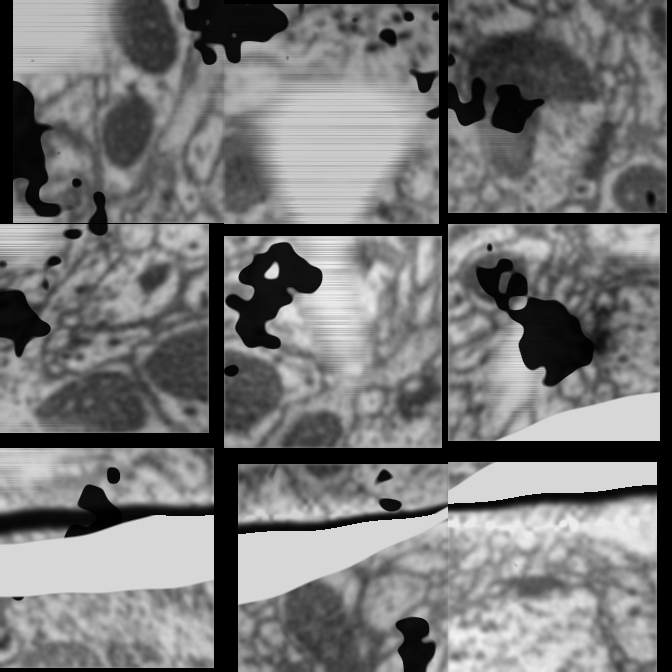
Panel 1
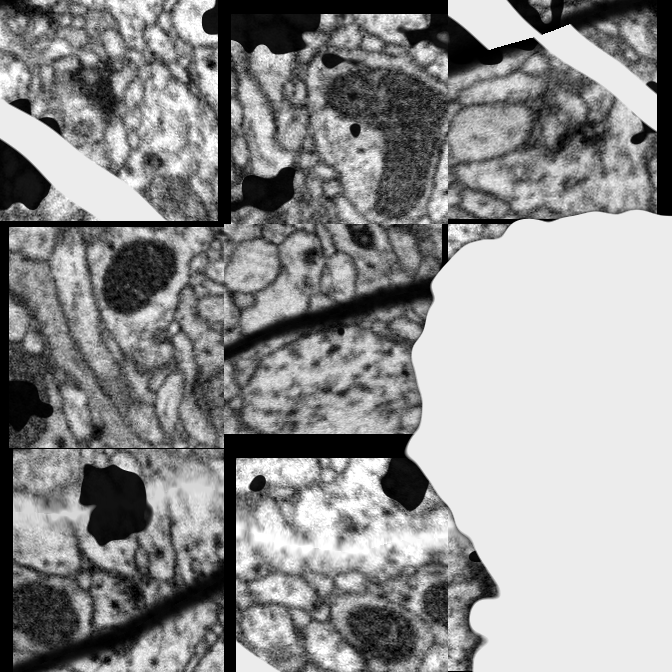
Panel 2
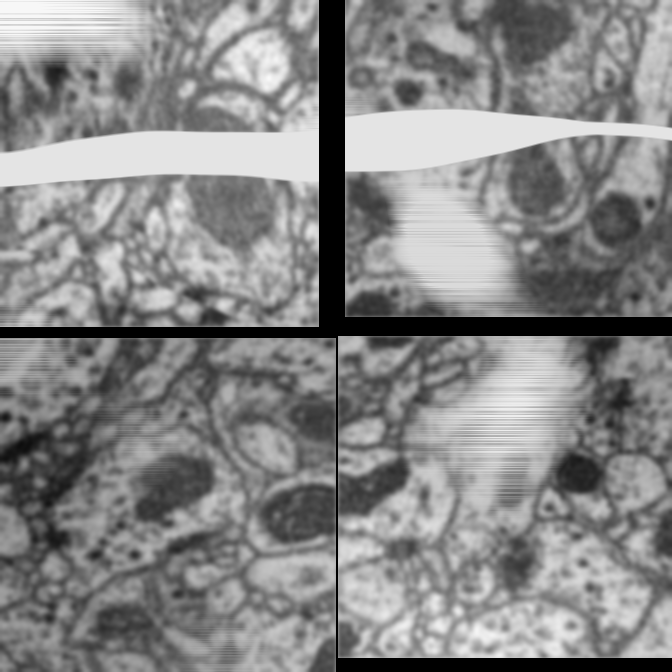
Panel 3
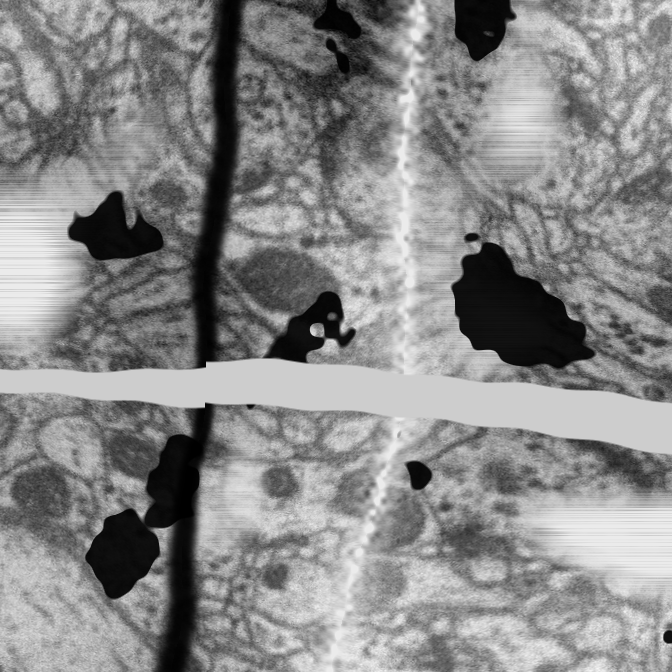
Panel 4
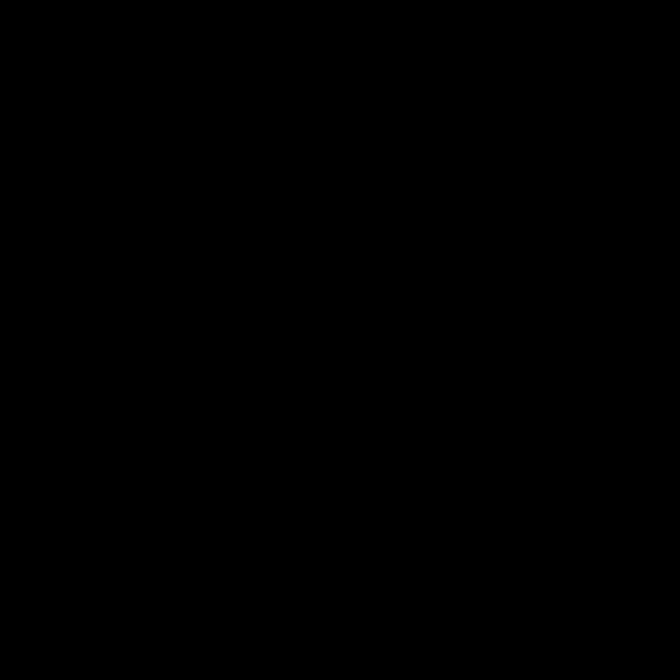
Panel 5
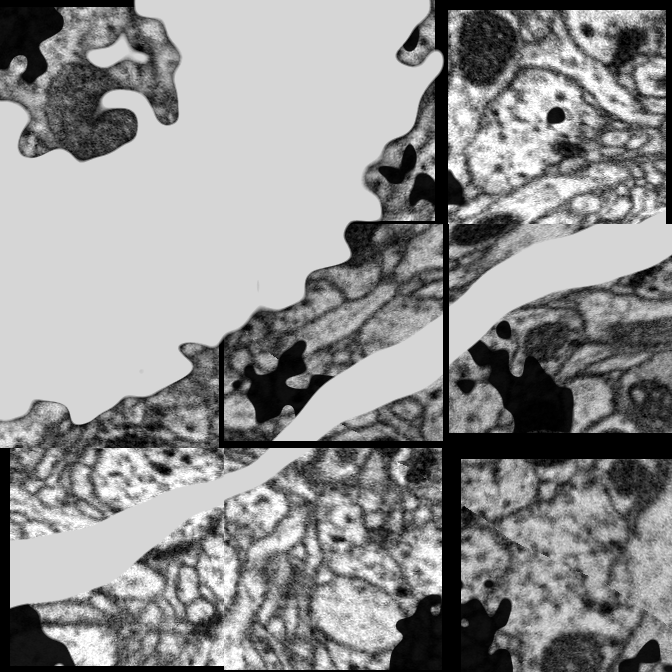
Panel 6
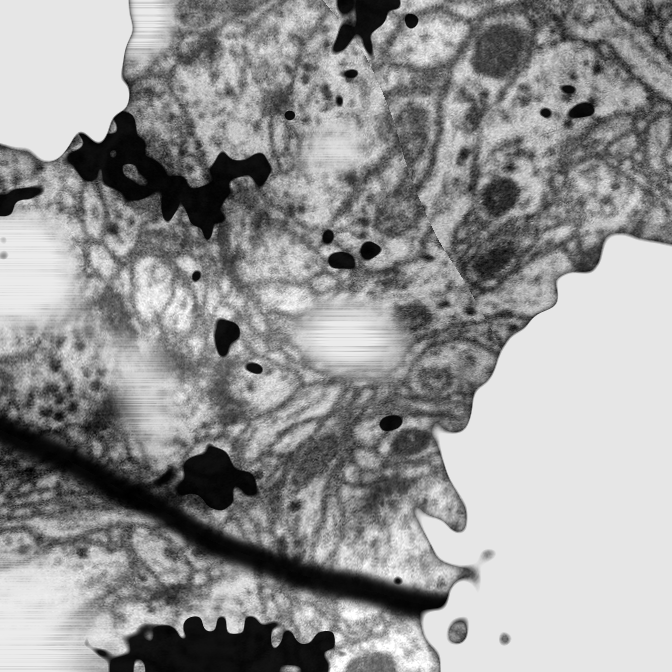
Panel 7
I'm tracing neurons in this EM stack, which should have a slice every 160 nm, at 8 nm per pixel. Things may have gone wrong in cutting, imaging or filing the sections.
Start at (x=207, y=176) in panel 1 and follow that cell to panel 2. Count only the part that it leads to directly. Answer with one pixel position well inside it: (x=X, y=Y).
(x=75, y=404)

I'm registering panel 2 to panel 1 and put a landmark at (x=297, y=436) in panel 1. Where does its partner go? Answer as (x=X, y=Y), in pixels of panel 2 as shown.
(x=393, y=645)

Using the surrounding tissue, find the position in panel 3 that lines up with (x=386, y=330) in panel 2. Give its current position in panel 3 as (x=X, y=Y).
(x=483, y=602)

